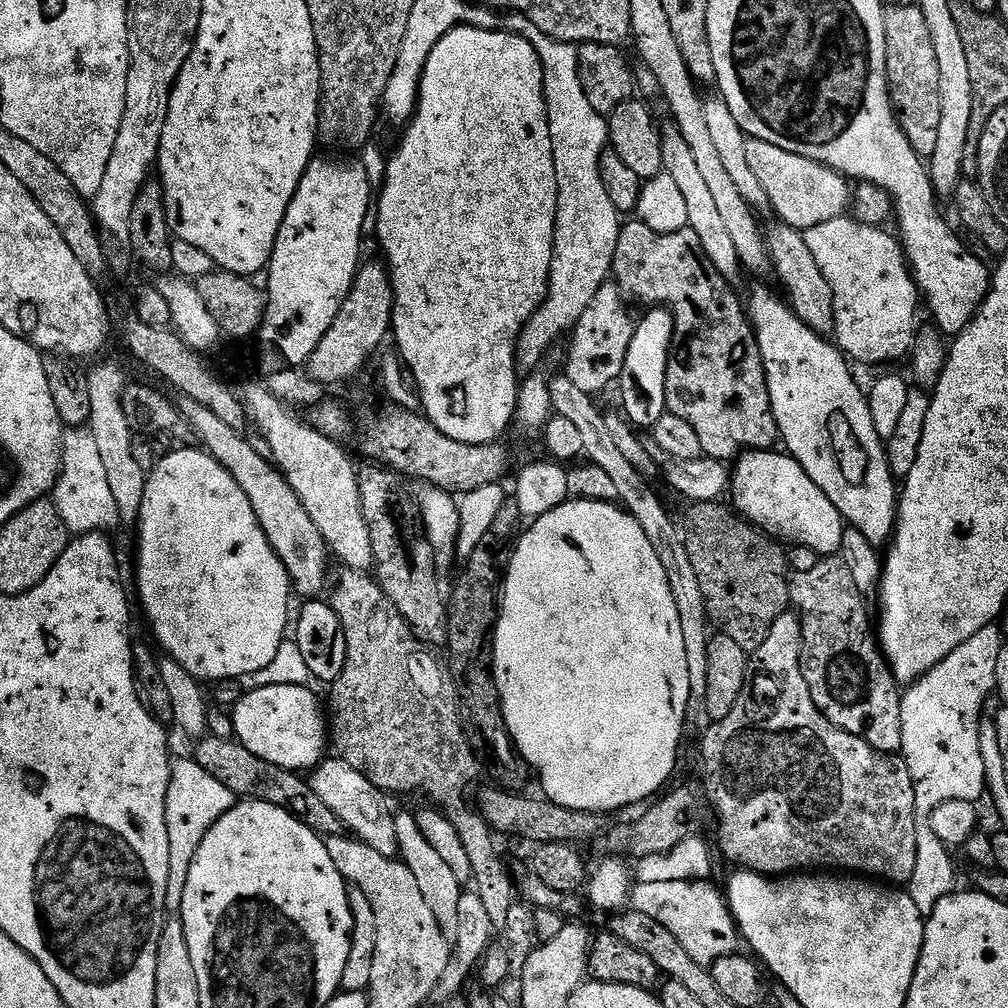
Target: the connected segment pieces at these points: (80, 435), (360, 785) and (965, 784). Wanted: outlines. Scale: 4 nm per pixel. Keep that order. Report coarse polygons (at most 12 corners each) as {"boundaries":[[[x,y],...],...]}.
{"boundaries":[[[87,427],[65,431],[54,503],[69,533],[121,527]],[[339,758],[311,769],[314,794],[355,839],[395,857],[384,789]],[[983,627],[901,695],[921,914],[957,891],[932,812],[985,795],[980,723],[1004,647]]]}

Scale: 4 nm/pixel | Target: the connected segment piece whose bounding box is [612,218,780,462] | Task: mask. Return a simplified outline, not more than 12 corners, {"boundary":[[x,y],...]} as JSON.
{"boundary":[[690,227],[620,229],[625,297],[676,317],[667,411],[704,455],[780,431],[737,289]]}

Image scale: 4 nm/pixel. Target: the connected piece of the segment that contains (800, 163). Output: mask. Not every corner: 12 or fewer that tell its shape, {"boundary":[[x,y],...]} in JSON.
{"boundary":[[751,138],[746,159],[779,223],[845,215],[834,169]]}

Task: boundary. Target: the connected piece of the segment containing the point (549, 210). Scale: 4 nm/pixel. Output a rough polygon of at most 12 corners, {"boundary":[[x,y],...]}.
{"boundary":[[517,32],[434,46],[374,208],[398,355],[501,439],[558,174]]}

